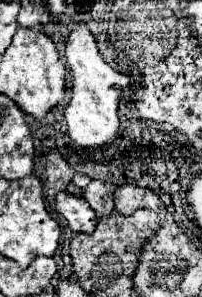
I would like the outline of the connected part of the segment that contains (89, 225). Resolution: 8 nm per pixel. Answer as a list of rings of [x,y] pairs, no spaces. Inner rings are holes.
[[[60,192],[56,196],[56,210],[68,220],[72,232],[92,234],[98,224],[96,212],[90,208],[90,204],[84,198],[76,198],[72,194]]]

